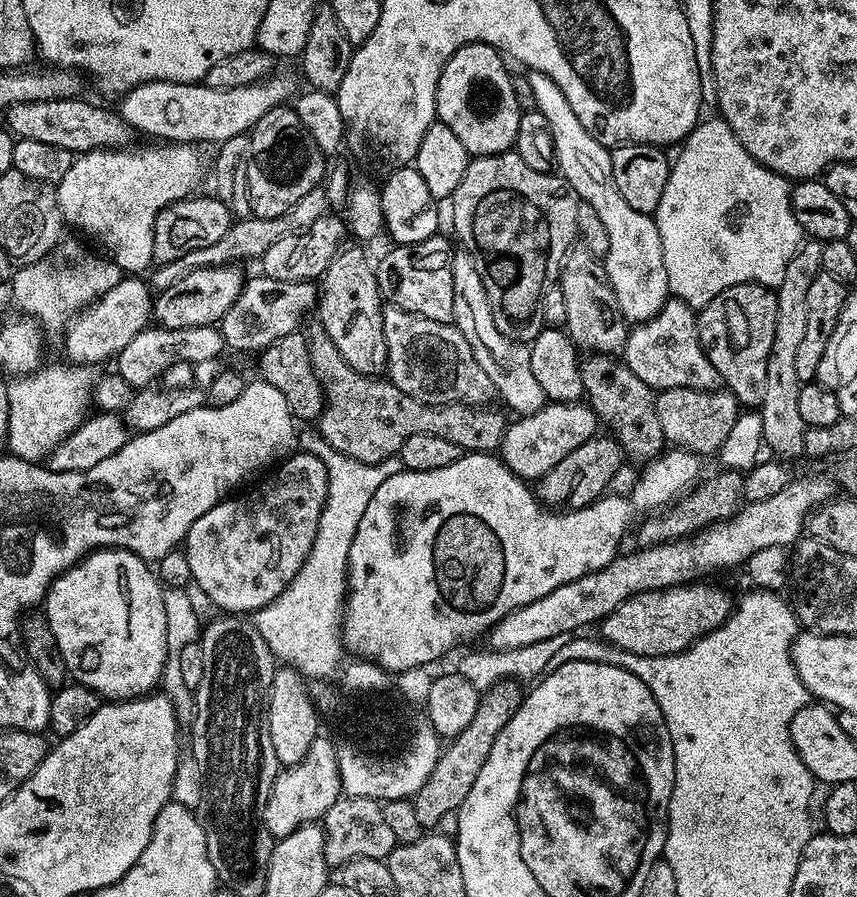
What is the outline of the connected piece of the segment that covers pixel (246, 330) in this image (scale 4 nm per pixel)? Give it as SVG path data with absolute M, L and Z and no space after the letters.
M263 274L245 279L244 289L238 294L234 306L226 310L219 322L220 333L229 349L238 348L242 352L259 354L269 348L278 338L297 331L301 326L300 319L312 312L318 304L318 288L313 281L282 282Z

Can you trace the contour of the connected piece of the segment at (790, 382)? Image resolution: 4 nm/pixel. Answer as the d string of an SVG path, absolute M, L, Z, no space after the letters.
M805 239L794 258L786 264L786 274L782 274L782 282L774 290L778 302L774 346L770 346L770 358L766 358L766 395L762 397L758 414L762 418L764 444L772 447L777 452L775 455L784 462L804 456L802 438L805 426L798 411L798 390L802 382L794 371L794 357L798 355L798 345L806 334L806 294L822 270L823 249L821 241Z

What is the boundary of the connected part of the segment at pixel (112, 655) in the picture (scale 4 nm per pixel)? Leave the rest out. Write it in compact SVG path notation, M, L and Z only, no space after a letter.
M102 548L91 552L85 556L80 563L63 572L48 590L47 596L42 601L42 611L44 617L50 622L50 630L54 630L54 638L58 638L58 650L62 650L62 658L68 667L69 677L75 683L84 684L88 688L93 688L105 701L119 702L122 700L136 700L140 696L149 695L150 690L155 689L161 683L164 664L167 662L167 642L166 642L166 613L163 605L162 587L155 571L140 557L132 552L127 552L125 548Z

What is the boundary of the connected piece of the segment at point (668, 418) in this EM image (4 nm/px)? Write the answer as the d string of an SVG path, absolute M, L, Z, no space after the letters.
M666 388L657 395L656 409L662 434L669 445L701 458L719 453L738 422L738 401L731 392L703 392L689 388Z

